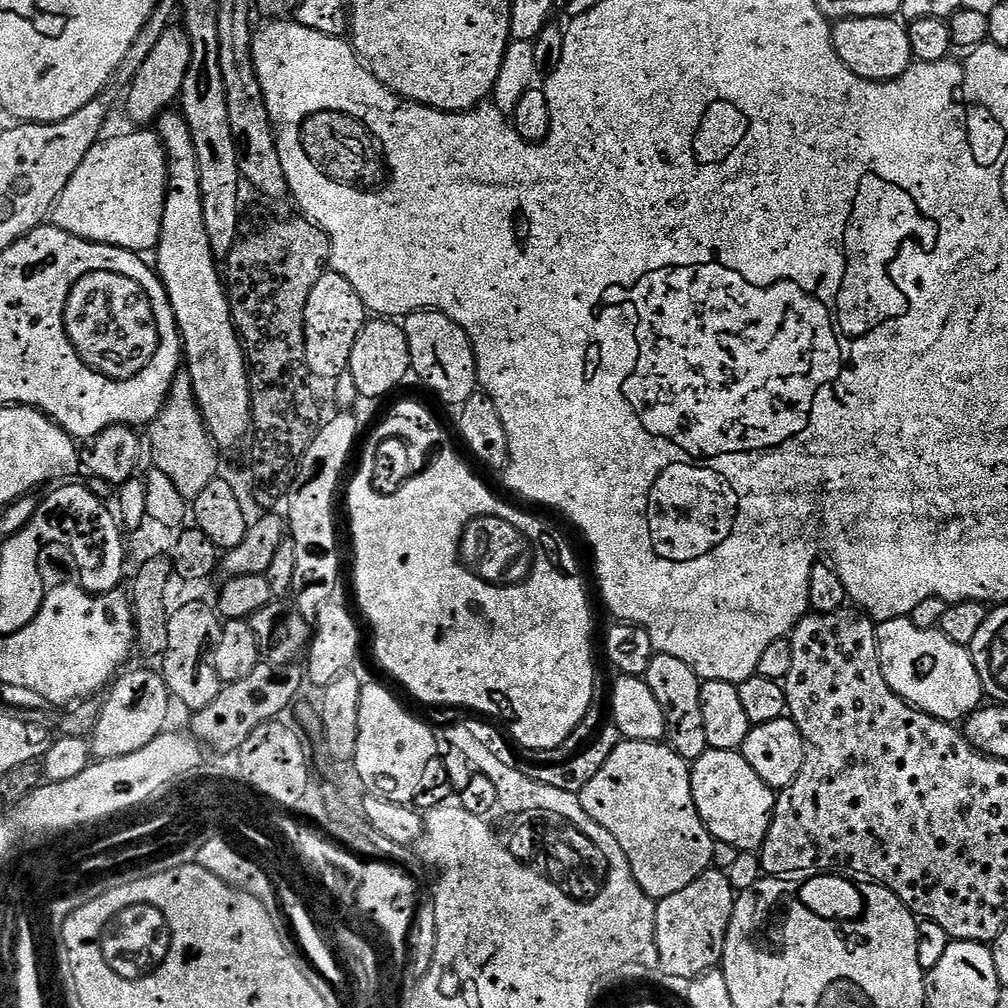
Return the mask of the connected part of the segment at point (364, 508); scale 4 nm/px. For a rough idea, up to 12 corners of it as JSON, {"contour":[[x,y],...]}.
{"contour":[[457,451],[351,477],[356,600],[424,704],[557,748],[594,703],[563,534]]}

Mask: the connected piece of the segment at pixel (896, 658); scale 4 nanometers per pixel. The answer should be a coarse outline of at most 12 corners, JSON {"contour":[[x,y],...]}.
{"contour":[[911,618],[876,624],[907,704],[963,722],[984,687],[971,651]]}

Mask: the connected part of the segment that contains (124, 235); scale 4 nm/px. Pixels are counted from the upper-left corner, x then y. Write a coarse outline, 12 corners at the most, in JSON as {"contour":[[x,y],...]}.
{"contour":[[155,130],[97,140],[53,225],[137,254],[159,233],[168,163]]}

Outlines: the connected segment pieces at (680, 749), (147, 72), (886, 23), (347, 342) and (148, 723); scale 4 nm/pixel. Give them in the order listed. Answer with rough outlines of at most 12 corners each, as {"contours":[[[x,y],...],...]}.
{"contours":[[[656,652],[642,677],[666,718],[666,740],[695,762],[709,747],[702,681]],[[170,26],[127,90],[133,125],[179,101],[190,38]],[[891,16],[835,21],[844,65],[893,80],[914,63],[908,29]],[[331,270],[306,302],[306,363],[335,382],[366,323],[362,298]],[[127,672],[90,735],[96,760],[134,754],[165,731],[163,675]]]}

